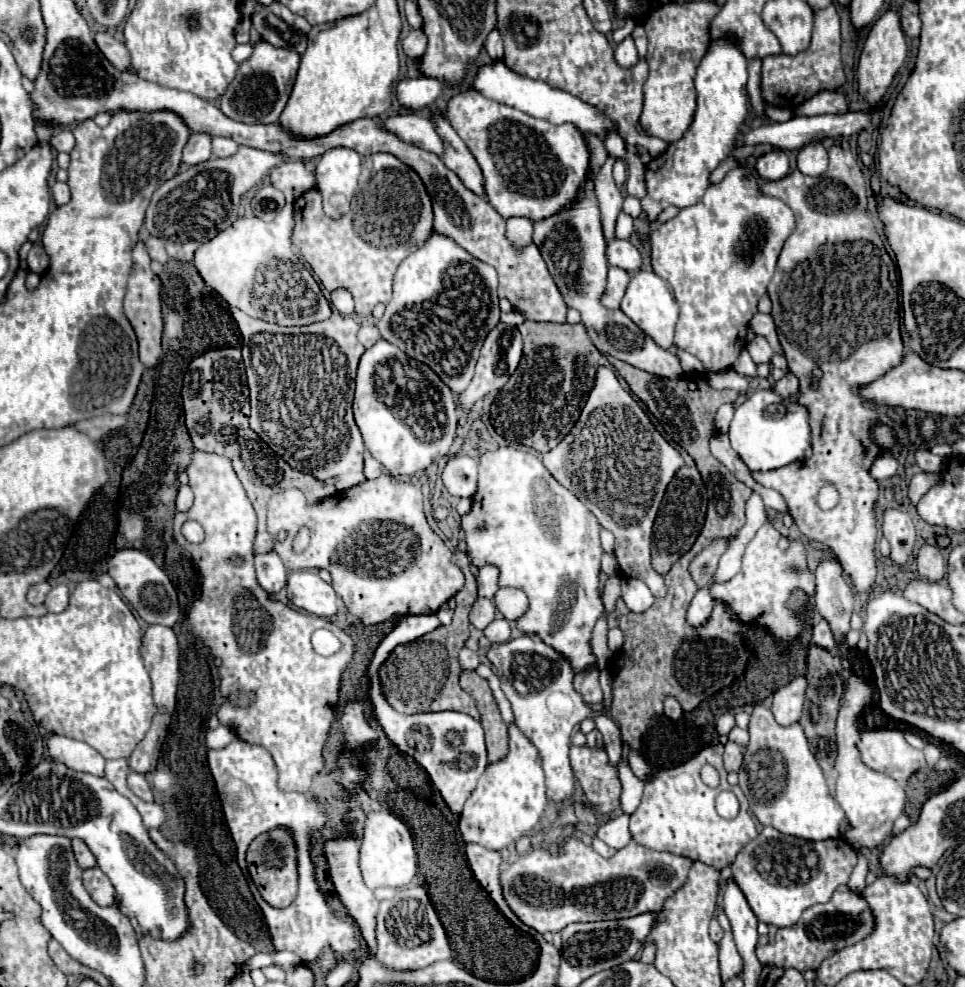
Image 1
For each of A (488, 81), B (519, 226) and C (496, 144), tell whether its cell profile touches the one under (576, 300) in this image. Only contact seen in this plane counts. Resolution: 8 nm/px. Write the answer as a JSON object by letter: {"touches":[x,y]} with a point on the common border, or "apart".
{"A":{"touches":[592,133]},"B":{"touches":[532,232]},"C":{"touches":[579,188]}}

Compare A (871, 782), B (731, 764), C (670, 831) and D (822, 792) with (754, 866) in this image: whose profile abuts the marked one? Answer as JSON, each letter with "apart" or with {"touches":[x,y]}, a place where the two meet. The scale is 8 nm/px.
{"A":{"touches":[849,842]},"B":"apart","C":{"touches":[744,845]},"D":{"touches":[795,835]}}

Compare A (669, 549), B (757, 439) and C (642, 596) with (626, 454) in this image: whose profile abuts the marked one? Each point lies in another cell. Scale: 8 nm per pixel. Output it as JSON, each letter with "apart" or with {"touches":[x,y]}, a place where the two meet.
{"A":{"touches":[657,512]},"B":"apart","C":{"touches":[635,577]}}

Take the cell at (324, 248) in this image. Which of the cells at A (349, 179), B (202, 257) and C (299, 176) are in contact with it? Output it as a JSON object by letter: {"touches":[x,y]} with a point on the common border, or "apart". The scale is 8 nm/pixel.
{"A":{"touches":[350,201]},"B":{"touches":[292,235]},"C":{"touches":[302,195]}}

